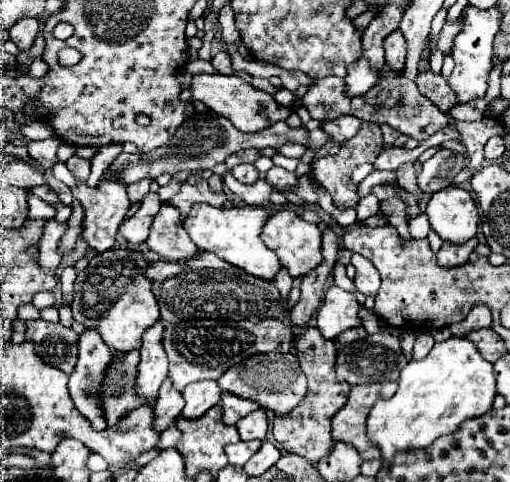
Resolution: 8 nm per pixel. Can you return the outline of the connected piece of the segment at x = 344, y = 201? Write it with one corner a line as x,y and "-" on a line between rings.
363,122
357,136
351,138
351,140
345,140
337,154
327,154
327,156
321,156
321,158
313,160
313,164
311,164
313,180
331,194
333,204
339,210
357,208
359,196
357,196
357,184
353,184
353,180
351,180
351,172
359,164
365,164
365,162
373,164
377,160
377,156
381,154
381,150
383,150
383,134
379,130
379,124
377,122

